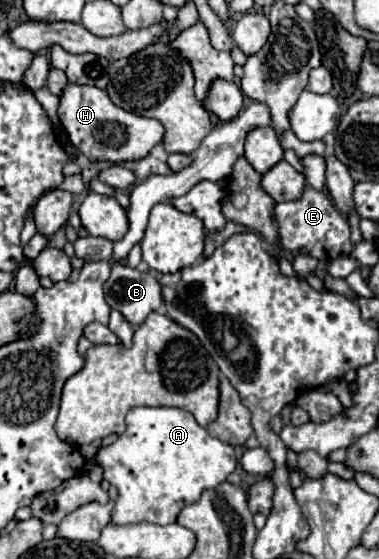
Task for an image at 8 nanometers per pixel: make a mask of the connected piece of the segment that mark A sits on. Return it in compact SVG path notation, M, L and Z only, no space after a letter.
M133 408L127 414L127 430L111 446L99 448L93 462L103 468L103 476L117 488L117 500L111 512L113 524L173 524L179 512L199 500L201 492L221 484L237 466L231 444L211 436L197 424L195 416L181 408Z

